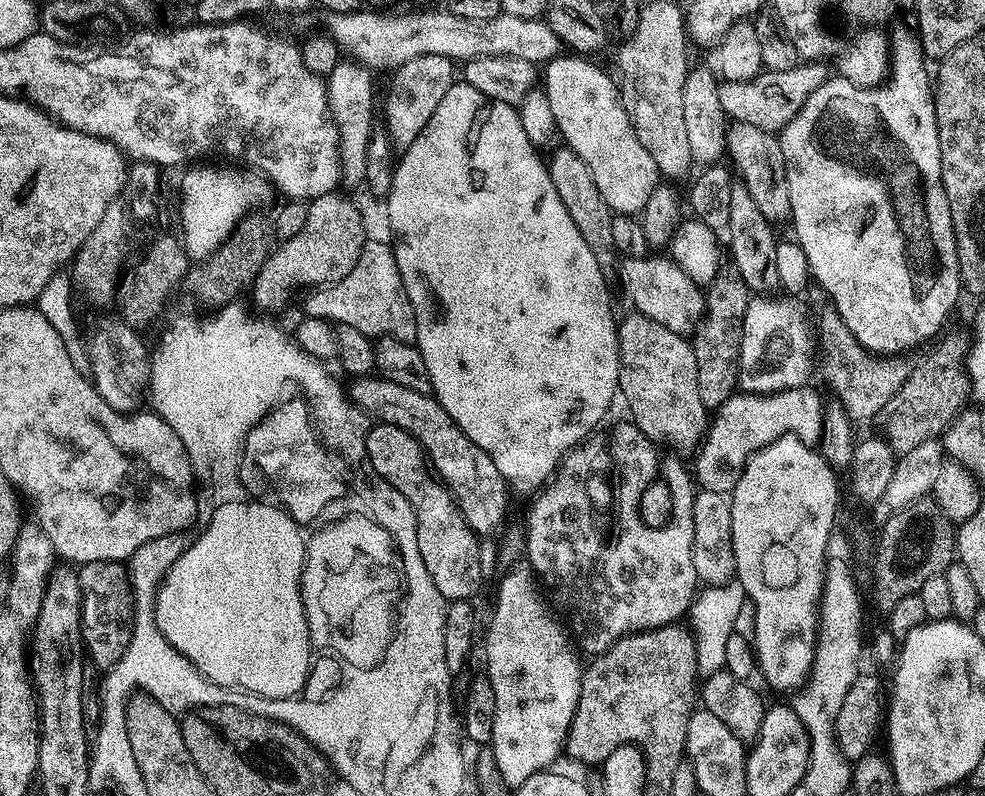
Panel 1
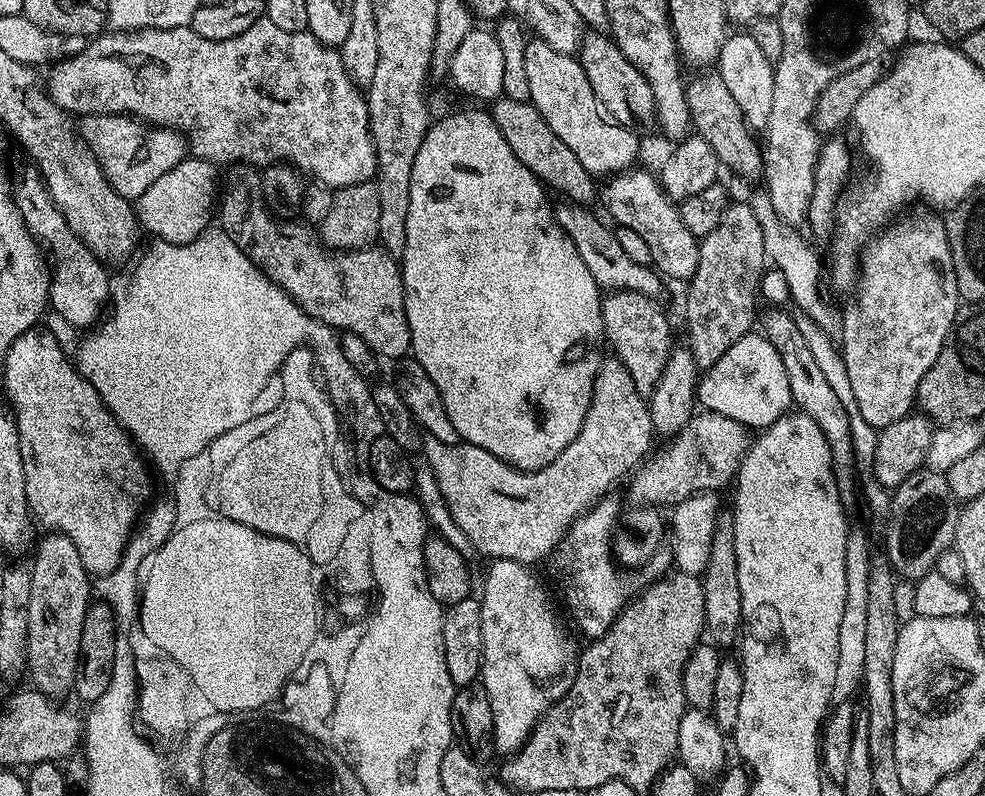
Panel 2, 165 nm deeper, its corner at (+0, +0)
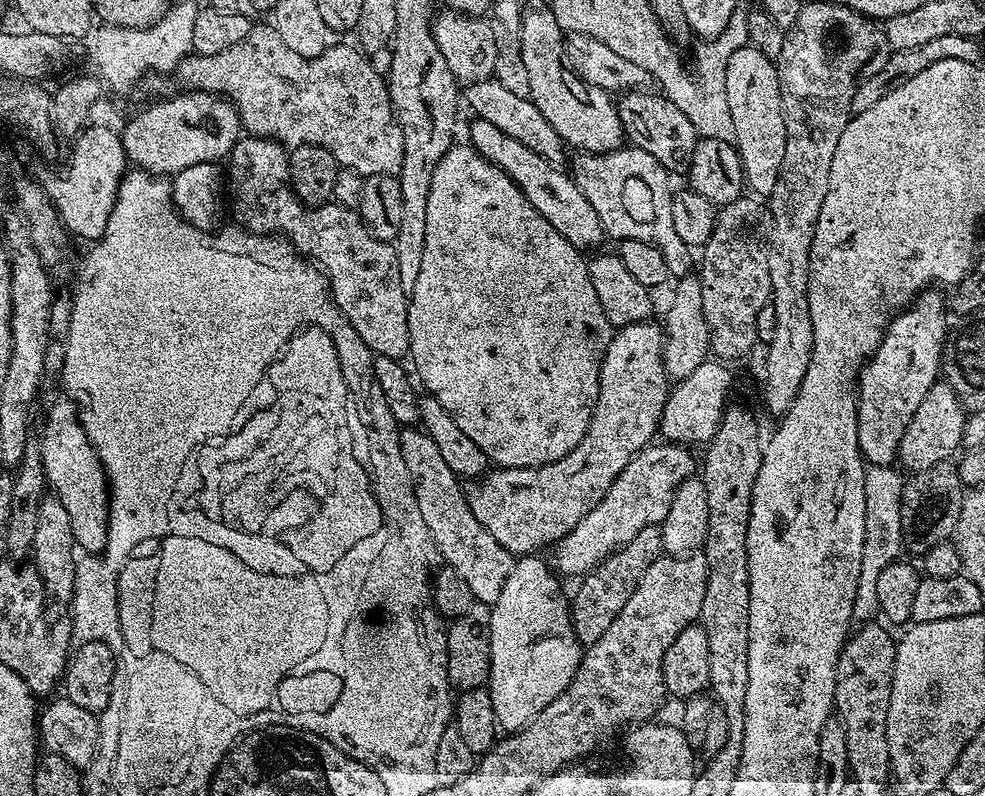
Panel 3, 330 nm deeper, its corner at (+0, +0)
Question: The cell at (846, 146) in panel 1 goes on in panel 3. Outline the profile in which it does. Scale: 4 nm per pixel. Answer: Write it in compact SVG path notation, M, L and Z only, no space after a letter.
M925 290L915 297L899 314L889 319L871 356L858 373L856 389L856 443L861 457L872 466L888 466L897 459L900 438L910 418L914 418L914 410L926 398L933 384L937 383L942 372L944 342L950 323L944 317L946 300L933 290Z

